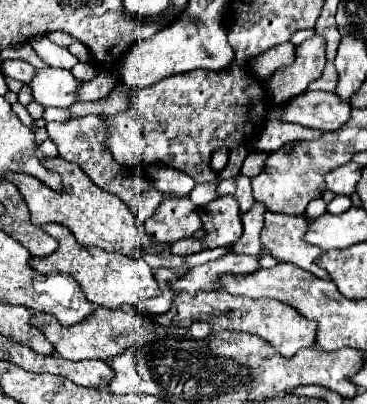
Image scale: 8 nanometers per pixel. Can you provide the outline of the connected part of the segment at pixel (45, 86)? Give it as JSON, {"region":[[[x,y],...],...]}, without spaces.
{"region":[[[44,68],[36,70],[36,76],[26,84],[32,90],[32,96],[44,108],[68,108],[76,102],[76,88],[80,82],[68,72],[60,68]]]}

